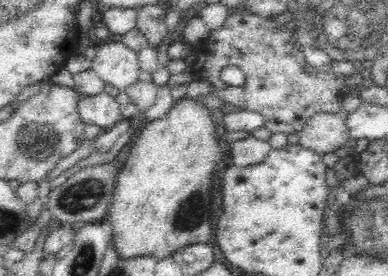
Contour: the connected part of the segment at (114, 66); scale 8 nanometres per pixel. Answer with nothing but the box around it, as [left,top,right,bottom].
[91,38,139,91]

